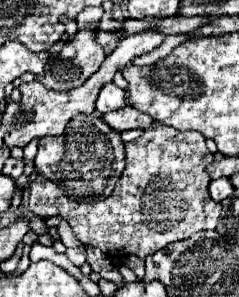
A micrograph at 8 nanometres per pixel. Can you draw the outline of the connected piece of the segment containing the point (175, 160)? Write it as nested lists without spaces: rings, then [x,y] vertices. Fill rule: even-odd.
[[[156,124],[156,128],[144,130],[140,138],[126,144],[126,168],[114,192],[104,200],[70,200],[56,184],[44,180],[38,172],[34,178],[18,178],[16,184],[30,192],[30,210],[36,216],[48,218],[60,214],[70,222],[80,242],[100,248],[112,258],[130,254],[146,258],[170,242],[218,226],[222,204],[210,198],[210,178],[204,170],[212,160],[214,158],[206,148],[206,138],[200,136],[200,132],[178,132]]]

